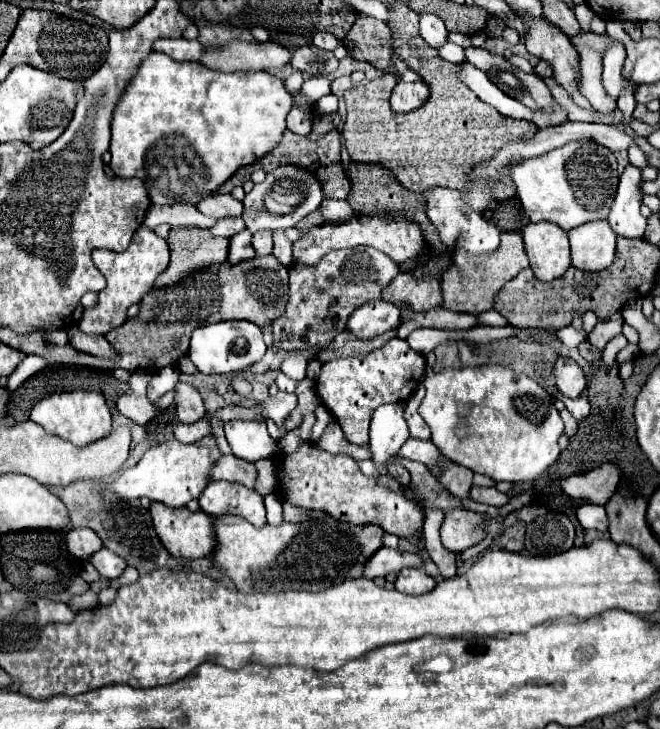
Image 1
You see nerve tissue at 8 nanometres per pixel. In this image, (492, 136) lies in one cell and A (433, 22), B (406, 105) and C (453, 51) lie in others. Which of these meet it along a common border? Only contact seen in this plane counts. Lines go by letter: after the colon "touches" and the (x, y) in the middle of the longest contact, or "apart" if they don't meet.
A: touches (422, 37)
B: touches (423, 102)
C: touches (444, 59)

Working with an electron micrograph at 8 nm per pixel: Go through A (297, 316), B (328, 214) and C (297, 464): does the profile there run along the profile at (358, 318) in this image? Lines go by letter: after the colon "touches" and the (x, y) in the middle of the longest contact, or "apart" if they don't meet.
A: touches (357, 308)
B: apart
C: apart

